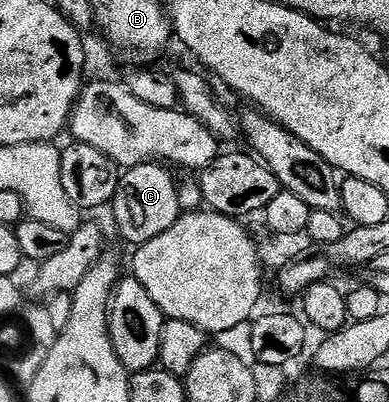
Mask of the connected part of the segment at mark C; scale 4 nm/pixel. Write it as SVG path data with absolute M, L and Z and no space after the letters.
M153 161L137 167L127 168L121 174L116 195L112 198L110 212L116 218L120 235L131 245L154 241L158 233L166 233L174 225L182 212L178 201L178 183L172 180L173 172L167 166Z

